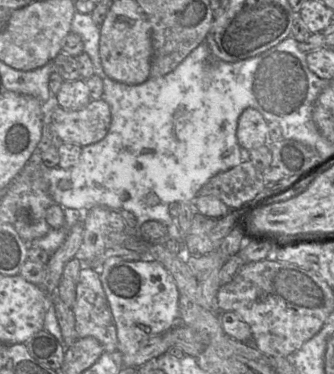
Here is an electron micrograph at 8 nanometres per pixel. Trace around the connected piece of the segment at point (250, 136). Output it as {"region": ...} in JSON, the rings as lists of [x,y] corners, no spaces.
{"region":[[[249,107],[242,112],[237,124],[237,140],[244,150],[268,145],[268,133],[268,122],[257,109]]]}

